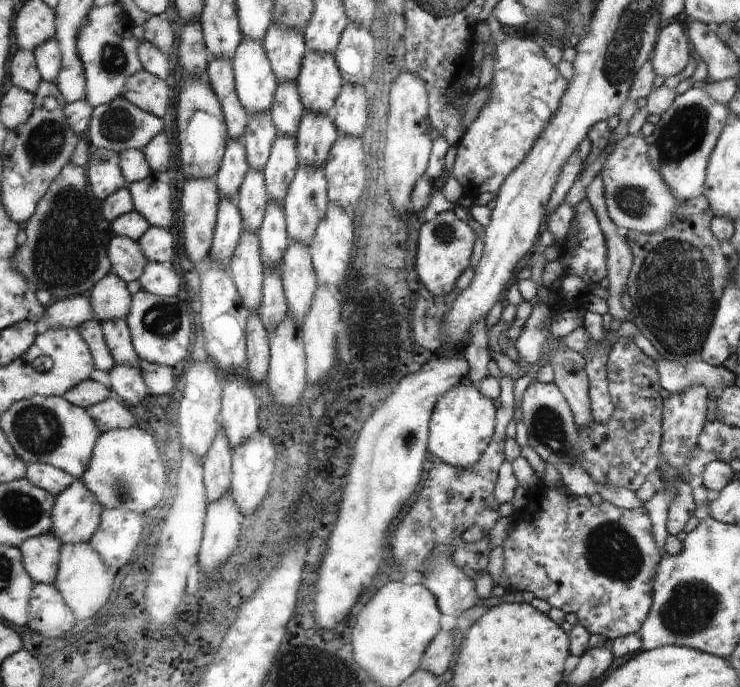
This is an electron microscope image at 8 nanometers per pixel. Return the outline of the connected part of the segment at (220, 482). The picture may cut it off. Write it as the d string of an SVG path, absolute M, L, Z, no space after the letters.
M224 428L218 429L218 436L214 438L212 446L208 448L203 458L203 481L207 488L208 502L220 500L226 492L231 492L231 471L233 450L228 444Z

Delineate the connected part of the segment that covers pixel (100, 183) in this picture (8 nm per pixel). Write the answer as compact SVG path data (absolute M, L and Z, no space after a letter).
M91 148L86 166L92 192L101 203L120 188L128 186L120 170L119 153L105 148Z

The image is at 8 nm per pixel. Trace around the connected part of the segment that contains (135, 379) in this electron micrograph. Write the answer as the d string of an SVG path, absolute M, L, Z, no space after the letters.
M139 365L112 367L109 371L110 384L108 388L113 396L120 396L124 404L140 404L146 396L146 385L144 384L143 372L140 372Z

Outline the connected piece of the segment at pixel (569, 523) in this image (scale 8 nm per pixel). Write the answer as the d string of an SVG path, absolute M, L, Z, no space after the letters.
M537 482L528 487L528 504L513 516L516 526L501 545L504 571L499 582L495 583L496 592L506 588L530 592L536 599L545 600L565 614L576 614L579 624L590 635L604 636L609 643L639 632L650 612L654 576L663 560L663 553L656 546L655 533L652 532L651 517L644 508L618 508L604 501L594 506L590 497L576 496L565 486L550 488Z

